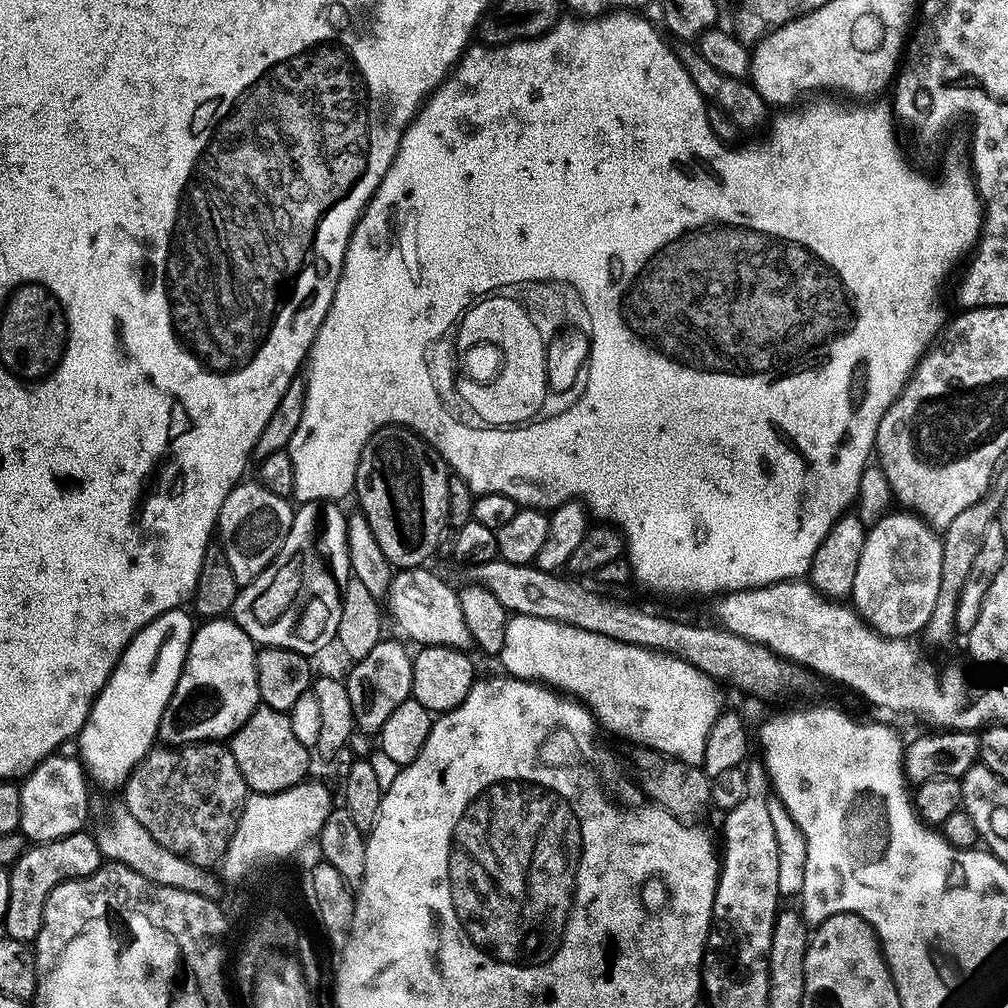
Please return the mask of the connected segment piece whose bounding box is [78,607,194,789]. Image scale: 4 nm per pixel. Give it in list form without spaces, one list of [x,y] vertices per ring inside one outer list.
[[[178,607],[172,608],[169,612],[163,612],[161,616],[150,621],[149,624],[146,625],[126,647],[124,647],[124,653],[120,655],[120,660],[116,663],[116,667],[113,668],[110,678],[104,683],[104,689],[96,695],[96,701],[92,703],[92,708],[88,711],[88,721],[84,723],[83,728],[81,728],[78,733],[78,741],[80,740],[80,752],[78,751],[79,759],[82,761],[87,775],[91,777],[95,783],[97,780],[104,788],[119,789],[124,781],[128,779],[130,773],[135,770],[136,763],[141,760],[146,753],[151,752],[154,745],[157,743],[158,733],[160,731],[160,719],[166,710],[166,706],[170,702],[170,694],[174,694],[174,686],[182,674],[184,660],[188,657],[188,647],[192,641],[192,633],[194,631],[194,623],[192,624],[192,620],[194,621],[194,616],[191,611],[188,611],[189,613],[184,611],[185,609],[183,607]]]

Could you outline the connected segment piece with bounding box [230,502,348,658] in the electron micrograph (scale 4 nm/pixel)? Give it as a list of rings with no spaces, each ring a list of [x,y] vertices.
[[[316,502],[303,505],[304,524],[295,525],[290,539],[284,544],[283,552],[274,561],[276,573],[272,576],[272,592],[255,592],[255,587],[252,586],[244,586],[237,591],[230,618],[257,646],[285,648],[312,658],[315,657],[315,652],[322,651],[328,643],[336,640],[338,618],[342,618],[340,605],[342,584],[341,581],[336,581],[336,576],[332,573],[332,564],[342,569],[346,564],[348,554],[346,512],[343,512],[340,506],[329,507],[332,508],[329,512],[320,512],[320,508],[321,505]]]

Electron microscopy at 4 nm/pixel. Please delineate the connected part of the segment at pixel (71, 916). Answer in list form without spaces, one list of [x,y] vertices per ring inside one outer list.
[[[104,862],[98,870],[91,872],[89,876],[73,876],[72,886],[74,892],[66,898],[56,898],[54,894],[46,894],[43,897],[44,911],[38,916],[38,931],[34,936],[34,951],[36,965],[40,971],[40,982],[48,980],[48,972],[54,968],[54,958],[58,956],[60,948],[74,938],[88,920],[100,916],[108,908],[122,908],[122,910],[134,910],[140,912],[140,880],[141,874],[135,873],[124,864]]]

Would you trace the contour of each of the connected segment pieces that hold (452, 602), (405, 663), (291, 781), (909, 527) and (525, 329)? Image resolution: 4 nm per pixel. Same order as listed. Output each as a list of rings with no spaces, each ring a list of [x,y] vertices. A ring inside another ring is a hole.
[[[427,567],[406,568],[397,571],[392,577],[392,584],[387,590],[386,608],[392,611],[396,624],[412,640],[417,640],[417,645],[431,646],[434,644],[445,644],[447,648],[467,649],[472,644],[470,630],[466,630],[466,618],[462,618],[462,606],[458,606],[458,592],[451,588],[440,576],[427,572]]]
[[[381,638],[366,654],[366,658],[355,661],[351,665],[346,683],[350,694],[350,710],[354,710],[356,727],[362,733],[372,732],[379,734],[386,718],[402,706],[402,702],[410,699],[412,694],[412,657],[411,651],[407,652],[396,640]]]
[[[258,706],[250,718],[230,737],[230,747],[242,778],[253,793],[281,792],[292,788],[305,779],[310,772],[310,750],[298,742],[294,726],[290,726],[287,712]]]
[[[907,510],[889,511],[888,515],[867,529],[850,600],[869,628],[876,629],[881,636],[897,638],[912,638],[915,632],[923,633],[930,614],[934,614],[934,602],[938,602],[938,586],[942,586],[943,545],[943,539],[933,529]]]
[[[488,300],[463,322],[464,332],[457,338],[460,352],[464,352],[464,376],[454,384],[464,399],[463,407],[488,416],[488,420],[520,420],[520,416],[528,416],[544,396],[544,352],[540,352],[540,336],[528,324],[528,316],[508,300]]]

